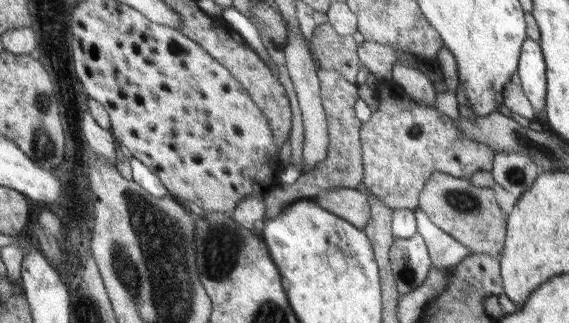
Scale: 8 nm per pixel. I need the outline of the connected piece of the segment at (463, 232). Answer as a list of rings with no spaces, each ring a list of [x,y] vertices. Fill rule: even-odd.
[[[432,172],[420,193],[418,207],[440,231],[463,245],[470,254],[489,255],[498,261],[506,239],[507,214],[496,202],[494,190],[474,187],[468,180],[451,174]]]

